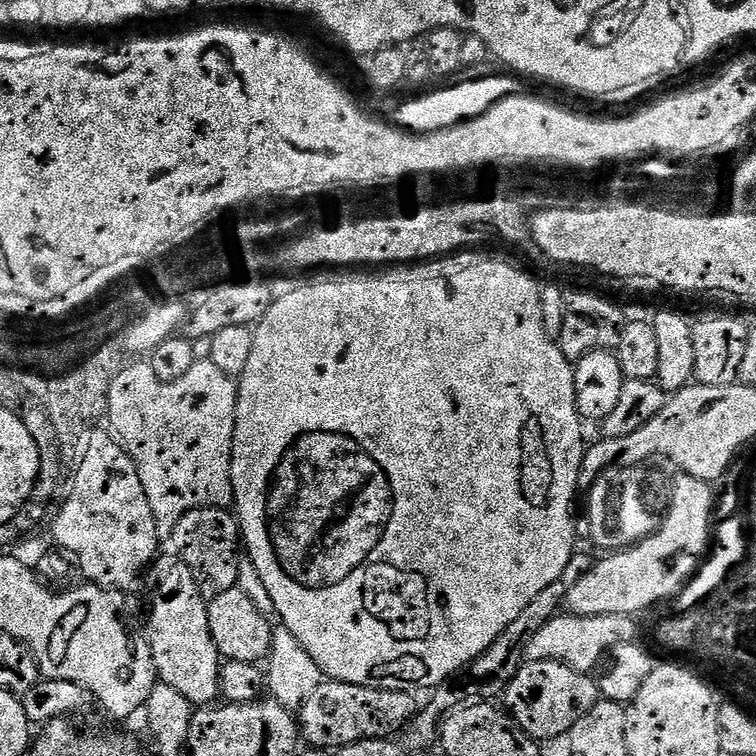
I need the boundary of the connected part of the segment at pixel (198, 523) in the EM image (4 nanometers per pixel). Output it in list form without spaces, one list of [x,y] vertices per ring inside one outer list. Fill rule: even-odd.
[[[195,508],[190,510],[178,522],[172,532],[171,543],[176,544],[175,551],[190,566],[194,574],[194,582],[198,582],[198,590],[205,600],[213,600],[218,594],[226,594],[226,590],[237,587],[240,579],[240,561],[242,559],[242,533],[239,519],[228,508]]]

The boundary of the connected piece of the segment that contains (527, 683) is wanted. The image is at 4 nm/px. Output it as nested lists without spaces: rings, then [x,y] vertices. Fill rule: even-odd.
[[[557,660],[525,662],[502,693],[503,707],[512,721],[537,742],[567,737],[568,732],[601,701],[599,683],[589,673],[579,672]]]

